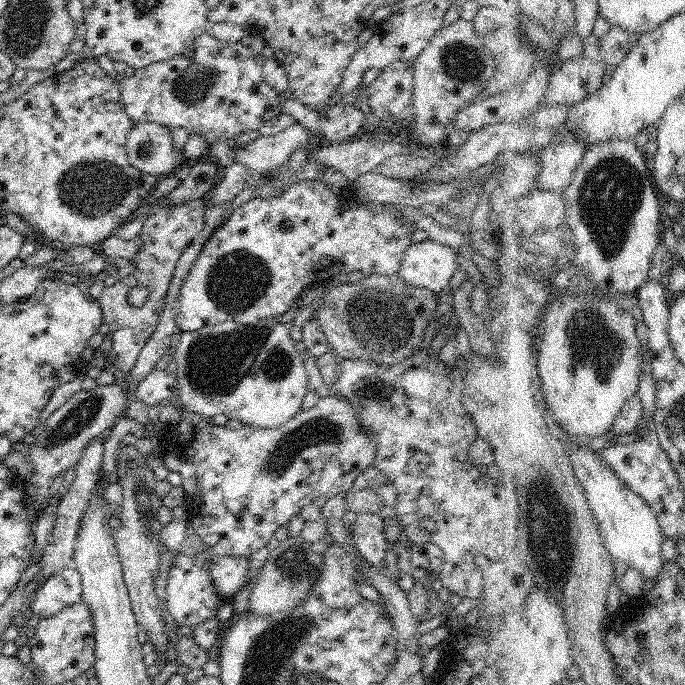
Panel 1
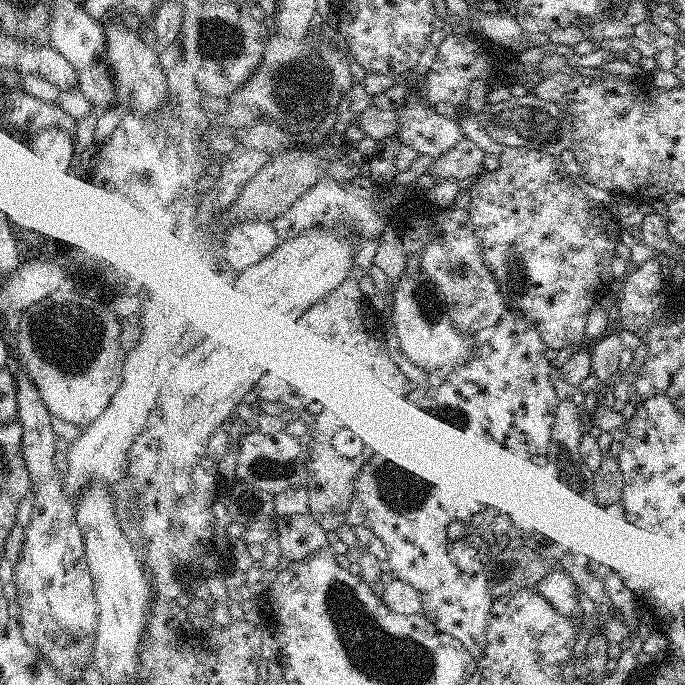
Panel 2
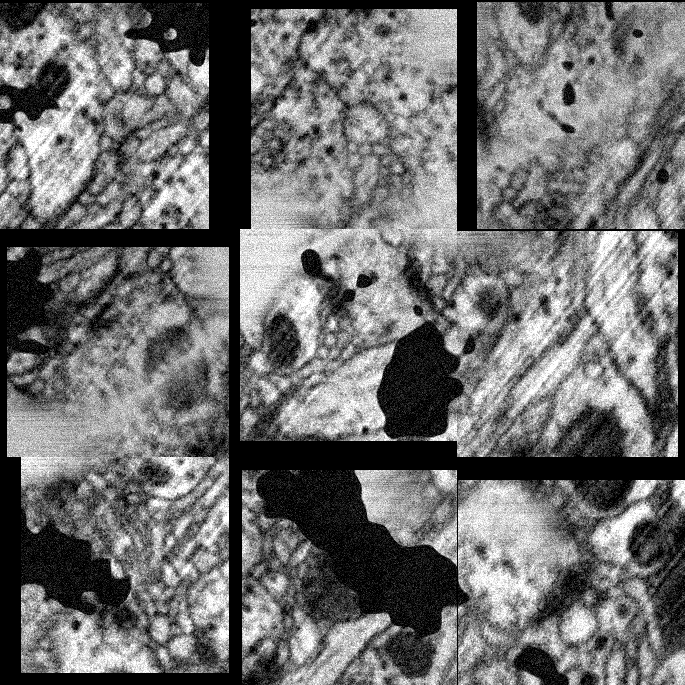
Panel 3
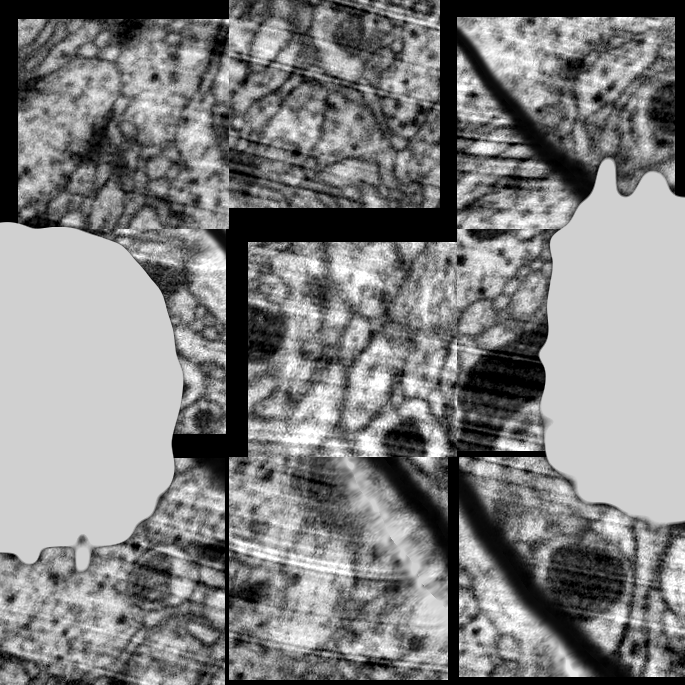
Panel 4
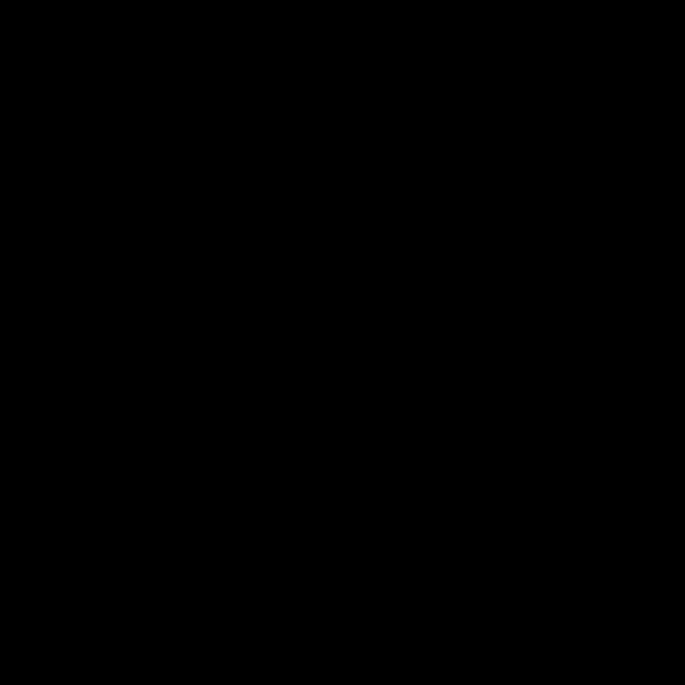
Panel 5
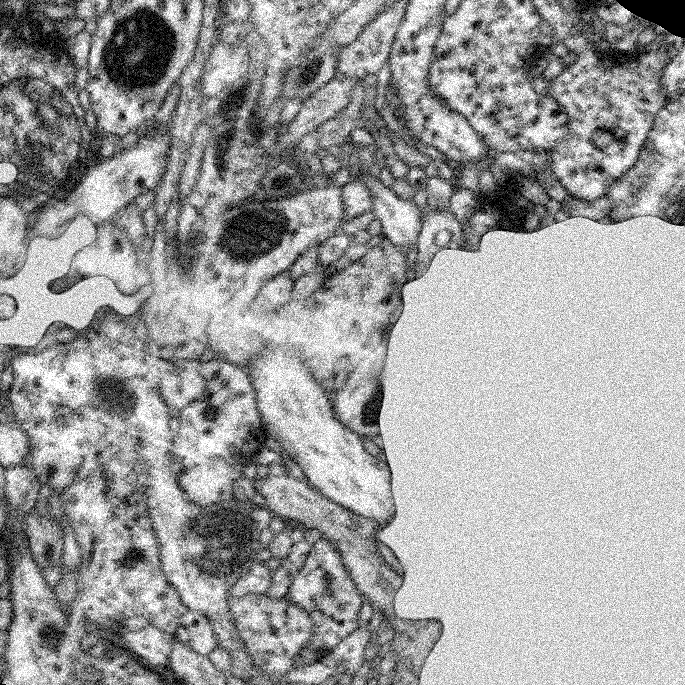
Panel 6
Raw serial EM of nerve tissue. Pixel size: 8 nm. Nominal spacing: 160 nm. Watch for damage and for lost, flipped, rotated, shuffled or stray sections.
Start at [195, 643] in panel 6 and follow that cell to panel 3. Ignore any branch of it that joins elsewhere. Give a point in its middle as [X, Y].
[303, 639]

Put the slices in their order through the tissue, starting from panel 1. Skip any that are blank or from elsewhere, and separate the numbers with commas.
1, 4, 2, 3, 6

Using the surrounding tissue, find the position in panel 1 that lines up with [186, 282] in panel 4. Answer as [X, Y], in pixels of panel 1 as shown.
[408, 329]

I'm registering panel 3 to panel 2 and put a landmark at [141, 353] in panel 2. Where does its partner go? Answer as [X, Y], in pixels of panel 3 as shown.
[523, 405]

